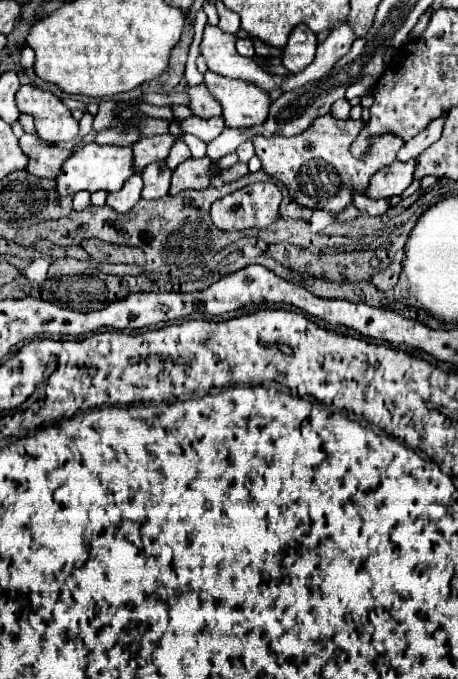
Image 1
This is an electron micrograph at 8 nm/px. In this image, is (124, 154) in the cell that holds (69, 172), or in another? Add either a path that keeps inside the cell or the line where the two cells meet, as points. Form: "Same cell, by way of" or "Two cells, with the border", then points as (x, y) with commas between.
Same cell, by way of (109, 166)

